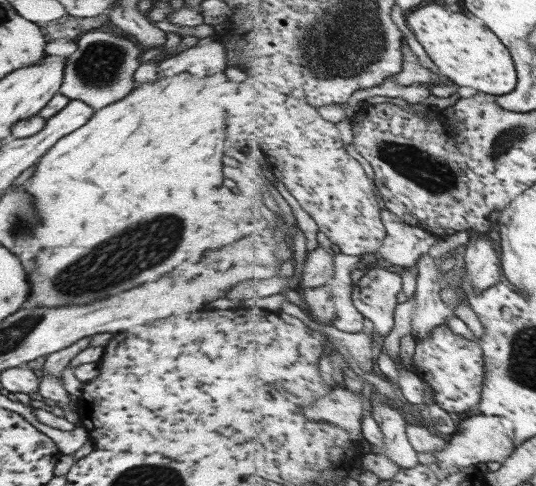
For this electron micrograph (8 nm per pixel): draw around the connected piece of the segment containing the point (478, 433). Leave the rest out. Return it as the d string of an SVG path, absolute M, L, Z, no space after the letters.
M485 414L464 420L453 435L441 460L449 458L457 466L477 466L487 462L505 463L518 449L515 438L505 434L501 426L493 426Z

